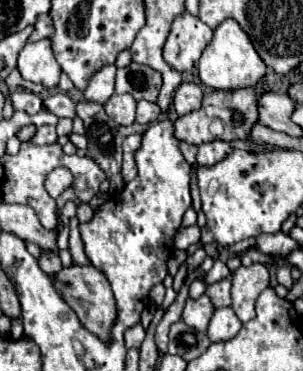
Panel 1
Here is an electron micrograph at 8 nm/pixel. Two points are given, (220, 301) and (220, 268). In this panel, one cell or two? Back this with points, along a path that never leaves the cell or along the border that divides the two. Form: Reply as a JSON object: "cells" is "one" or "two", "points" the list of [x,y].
{"cells":"two","points":[[208,285],[212,285],[212,283],[218,283],[218,281],[226,279],[226,277],[230,276]]}

